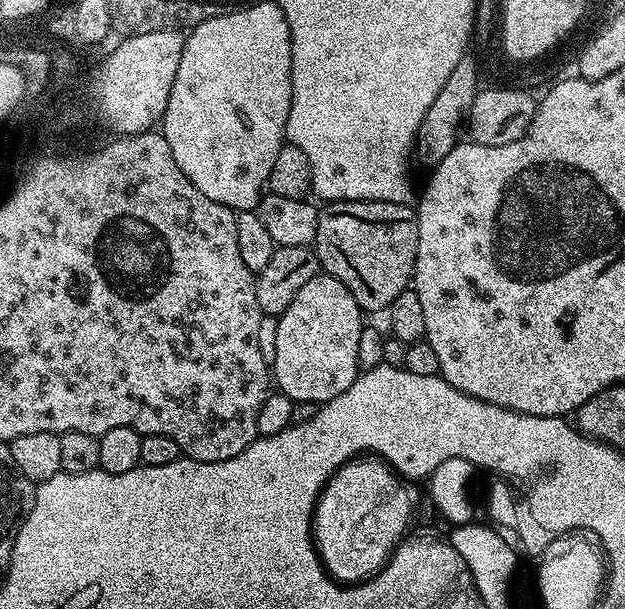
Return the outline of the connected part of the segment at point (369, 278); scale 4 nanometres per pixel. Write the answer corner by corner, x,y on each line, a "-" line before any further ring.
374,199
326,202
317,212
315,250
321,271
339,280
362,312
384,312
399,293
406,291
413,281
418,249
417,212
404,203

